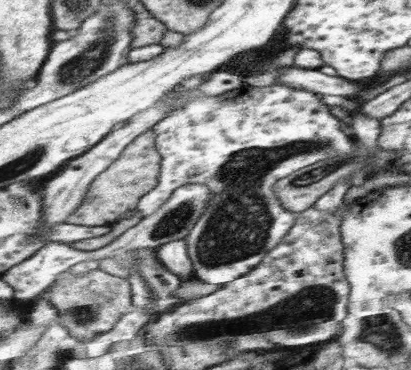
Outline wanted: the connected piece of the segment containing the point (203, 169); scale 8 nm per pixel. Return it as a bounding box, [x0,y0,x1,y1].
[138,83,353,285]

